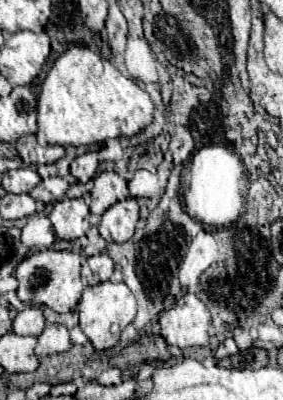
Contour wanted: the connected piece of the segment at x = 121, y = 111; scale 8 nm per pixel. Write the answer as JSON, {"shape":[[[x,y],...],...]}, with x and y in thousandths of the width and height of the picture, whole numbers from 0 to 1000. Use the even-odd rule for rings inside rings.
{"shape":[[[244,118],[180,168],[145,213],[131,263],[138,333],[180,363],[329,363],[392,343],[463,348],[541,303],[527,233],[428,188],[378,148],[307,118]]]}

